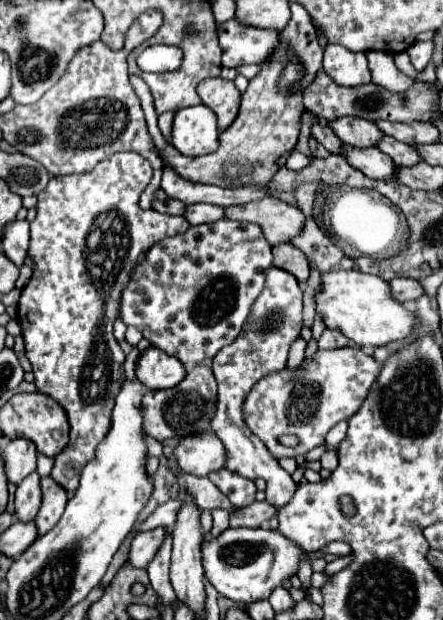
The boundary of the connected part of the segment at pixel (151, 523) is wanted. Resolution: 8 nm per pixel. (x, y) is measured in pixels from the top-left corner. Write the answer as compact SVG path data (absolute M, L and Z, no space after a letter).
M177 498L169 500L162 506L159 506L145 521L140 524L139 532L143 532L158 526L163 526L168 530L172 530L176 522L178 510L183 502Z

